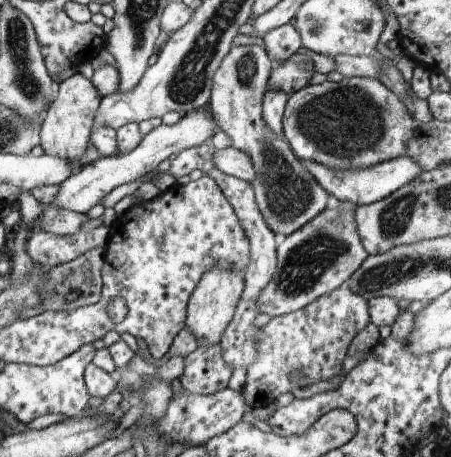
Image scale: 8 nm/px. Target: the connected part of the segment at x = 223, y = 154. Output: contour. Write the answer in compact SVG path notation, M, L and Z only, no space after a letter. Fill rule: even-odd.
M232 146L226 147L226 149L215 149L212 159L214 159L214 165L218 167L218 171L228 176L233 176L246 182L250 182L256 177L252 159Z

